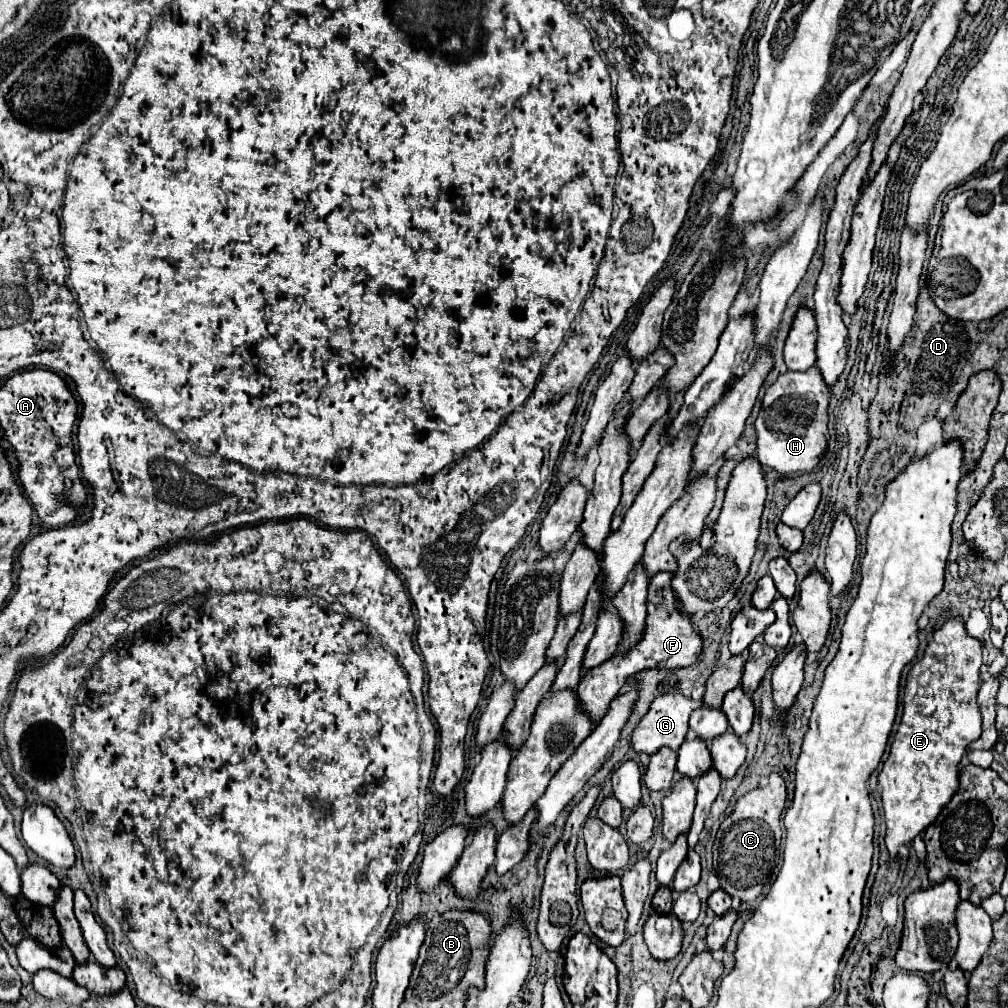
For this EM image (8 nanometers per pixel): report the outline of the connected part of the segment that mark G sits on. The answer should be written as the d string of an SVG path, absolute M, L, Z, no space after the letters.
M680 693L660 695L650 705L648 713L642 717L642 721L636 725L636 729L632 731L632 739L630 739L632 749L638 751L638 753L648 753L648 755L654 755L660 747L670 747L670 749L678 751L678 747L684 743L684 737L686 737L686 731L688 731L688 717L700 705L702 705L702 701L688 699Z

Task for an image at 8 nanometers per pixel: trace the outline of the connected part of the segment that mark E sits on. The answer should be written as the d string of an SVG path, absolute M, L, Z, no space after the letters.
M952 617L934 631L922 661L908 673L902 721L878 775L890 857L898 855L900 845L908 845L920 835L956 793L958 763L966 747L982 733L982 715L976 703L982 661L980 641L966 633L960 617Z

